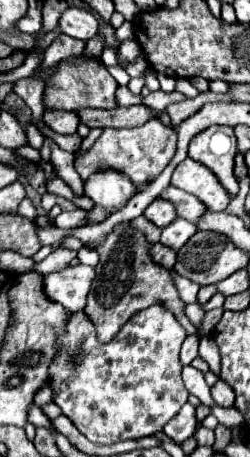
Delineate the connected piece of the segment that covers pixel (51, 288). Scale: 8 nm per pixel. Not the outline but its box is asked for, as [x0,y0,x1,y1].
[45,266,93,312]

